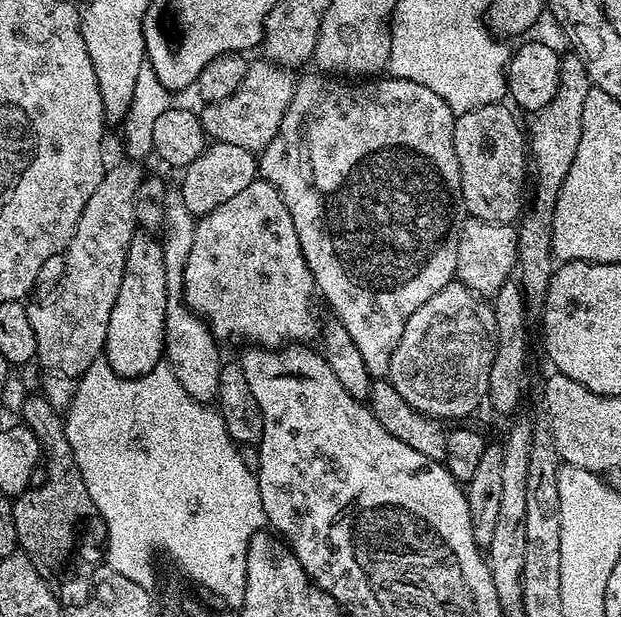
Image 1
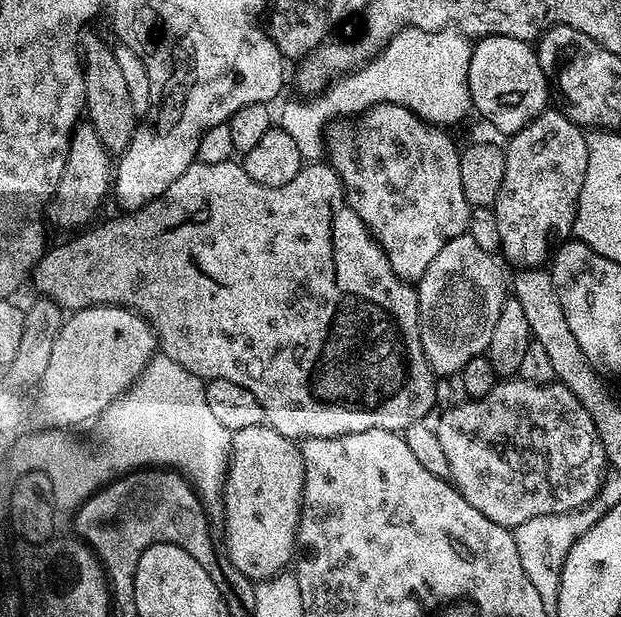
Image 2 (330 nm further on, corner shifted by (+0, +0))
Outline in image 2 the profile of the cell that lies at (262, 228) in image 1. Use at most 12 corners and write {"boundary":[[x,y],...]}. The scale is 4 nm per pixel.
{"boundary":[[197,162],[51,247],[286,438],[436,404],[420,299],[338,270],[327,162]]}

